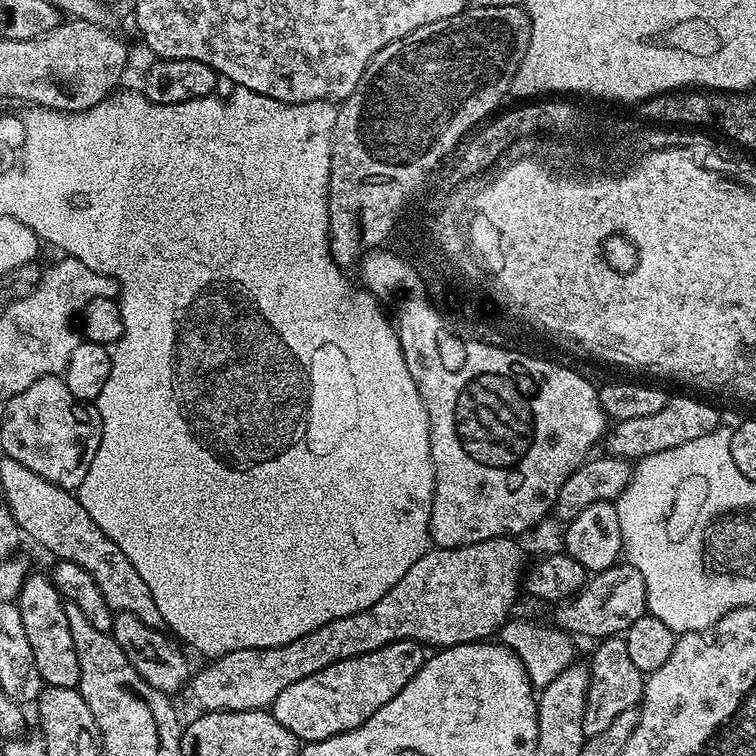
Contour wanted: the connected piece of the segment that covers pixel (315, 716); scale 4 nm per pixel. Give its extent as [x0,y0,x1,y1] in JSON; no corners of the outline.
[271,640,425,742]

